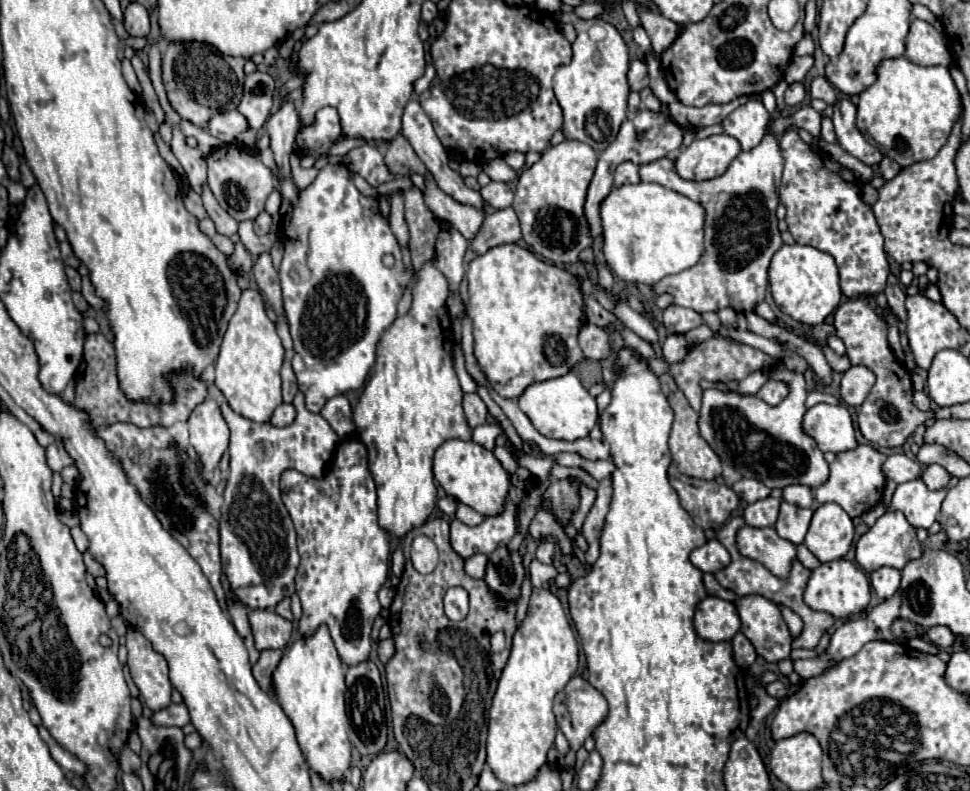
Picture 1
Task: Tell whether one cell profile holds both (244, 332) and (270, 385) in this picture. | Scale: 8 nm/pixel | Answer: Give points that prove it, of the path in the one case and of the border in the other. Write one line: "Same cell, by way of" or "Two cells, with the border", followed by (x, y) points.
Same cell, by way of (261, 337)

